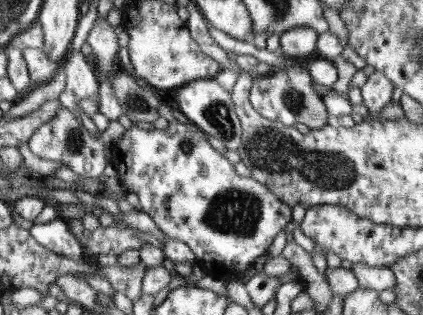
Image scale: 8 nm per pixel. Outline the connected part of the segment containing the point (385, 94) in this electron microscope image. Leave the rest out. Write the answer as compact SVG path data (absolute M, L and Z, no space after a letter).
M373 72L360 88L363 95L363 104L366 112L381 113L393 99L394 85L382 72Z

